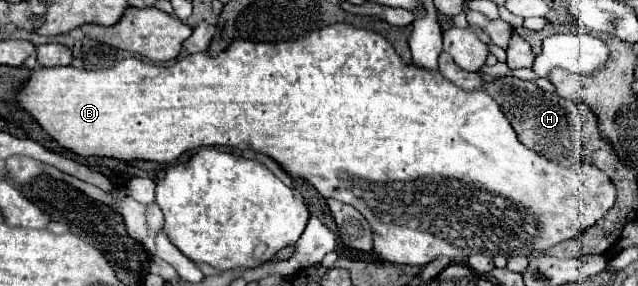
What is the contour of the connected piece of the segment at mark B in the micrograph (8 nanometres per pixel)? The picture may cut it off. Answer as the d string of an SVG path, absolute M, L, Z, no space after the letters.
M332 24L328 28L310 32L304 38L294 42L278 42L278 44L264 44L264 42L250 42L240 40L232 42L224 52L216 58L204 54L188 54L182 60L170 66L156 66L142 62L138 58L124 58L118 66L108 70L78 70L74 66L60 66L60 68L34 68L30 70L28 84L16 92L16 102L22 110L26 110L46 132L54 138L62 148L76 152L78 156L106 156L120 162L132 160L150 160L150 162L174 162L180 154L188 150L208 148L208 146L230 146L230 148L248 148L252 146L256 152L262 152L276 160L292 178L302 178L312 184L324 198L336 198L354 206L370 224L374 252L392 264L410 264L410 266L426 266L430 260L438 256L472 256L472 252L484 252L484 256L530 256L532 252L544 252L558 242L570 240L578 236L584 228L592 226L600 220L616 202L616 188L610 178L588 162L578 162L574 166L560 166L550 162L536 152L528 150L520 144L518 136L514 134L512 126L508 124L506 116L502 114L500 106L486 94L486 90L466 92L452 82L444 80L440 72L432 72L420 66L404 64L394 48L386 42L384 36L356 28L350 24Z

